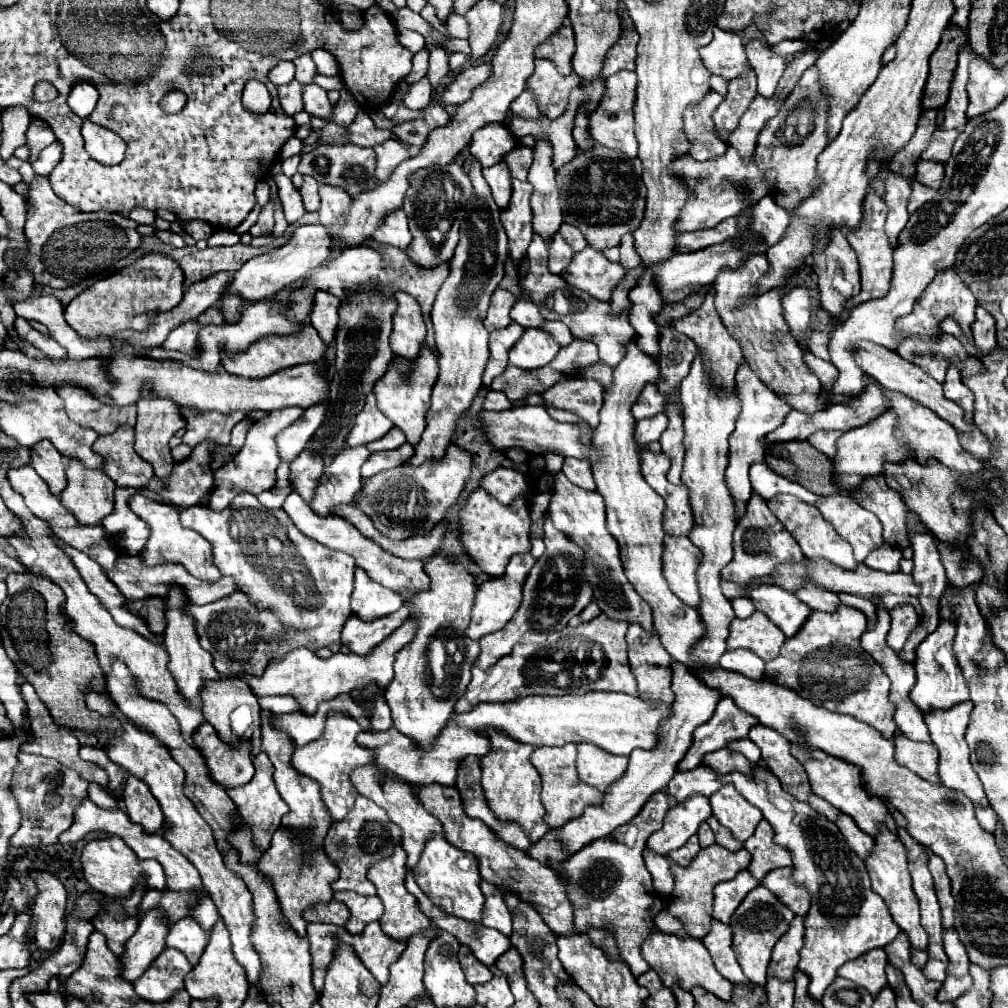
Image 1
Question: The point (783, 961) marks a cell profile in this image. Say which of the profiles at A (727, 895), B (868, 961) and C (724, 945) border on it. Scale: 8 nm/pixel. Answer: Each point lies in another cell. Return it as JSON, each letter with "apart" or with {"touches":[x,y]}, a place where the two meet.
{"A":"apart","B":"apart","C":"apart"}

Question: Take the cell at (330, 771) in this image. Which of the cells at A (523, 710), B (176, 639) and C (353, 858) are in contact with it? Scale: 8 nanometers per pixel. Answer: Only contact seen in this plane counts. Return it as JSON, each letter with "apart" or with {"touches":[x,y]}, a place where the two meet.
{"A":{"touches":[365,746]},"B":"apart","C":{"touches":[348,811]}}

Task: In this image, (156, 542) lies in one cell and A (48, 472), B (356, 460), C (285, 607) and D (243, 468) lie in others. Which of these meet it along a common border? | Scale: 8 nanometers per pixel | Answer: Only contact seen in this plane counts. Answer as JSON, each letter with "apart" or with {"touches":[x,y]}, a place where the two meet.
{"A":"apart","B":"apart","C":{"touches":[203,537]},"D":"apart"}

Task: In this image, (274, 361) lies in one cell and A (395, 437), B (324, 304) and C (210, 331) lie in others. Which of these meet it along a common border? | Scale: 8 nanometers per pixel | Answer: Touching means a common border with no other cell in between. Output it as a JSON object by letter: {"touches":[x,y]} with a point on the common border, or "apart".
{"A":"apart","B":{"touches":[318,334]},"C":{"touches":[264,337]}}

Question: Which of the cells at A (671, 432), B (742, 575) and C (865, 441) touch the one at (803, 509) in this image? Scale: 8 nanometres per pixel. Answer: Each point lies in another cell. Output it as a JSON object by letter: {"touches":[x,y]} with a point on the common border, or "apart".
{"A":"apart","B":{"touches":[785,527]},"C":"apart"}

